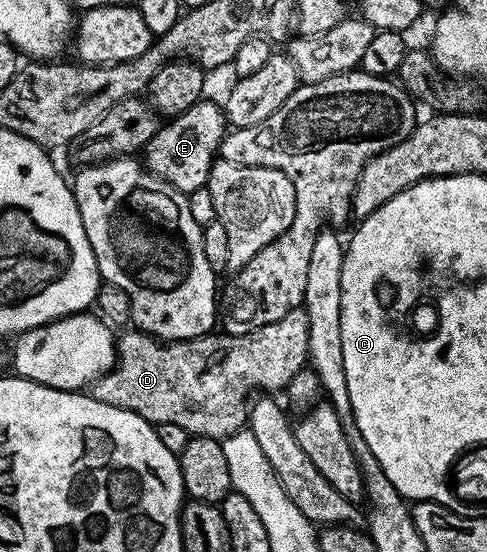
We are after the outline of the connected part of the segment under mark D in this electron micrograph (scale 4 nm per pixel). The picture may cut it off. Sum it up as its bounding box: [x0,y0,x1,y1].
[90,306,310,441]

